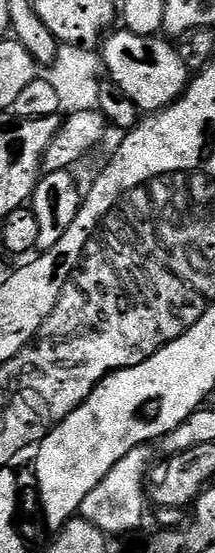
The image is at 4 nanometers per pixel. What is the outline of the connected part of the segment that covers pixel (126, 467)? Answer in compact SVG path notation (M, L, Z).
M149 445L135 447L125 457L121 457L121 461L117 461L117 465L109 469L109 473L99 482L97 488L93 489L79 506L81 518L101 529L108 537L133 532L142 523L145 505L147 506L145 479L137 474L148 472L154 462L152 449Z

